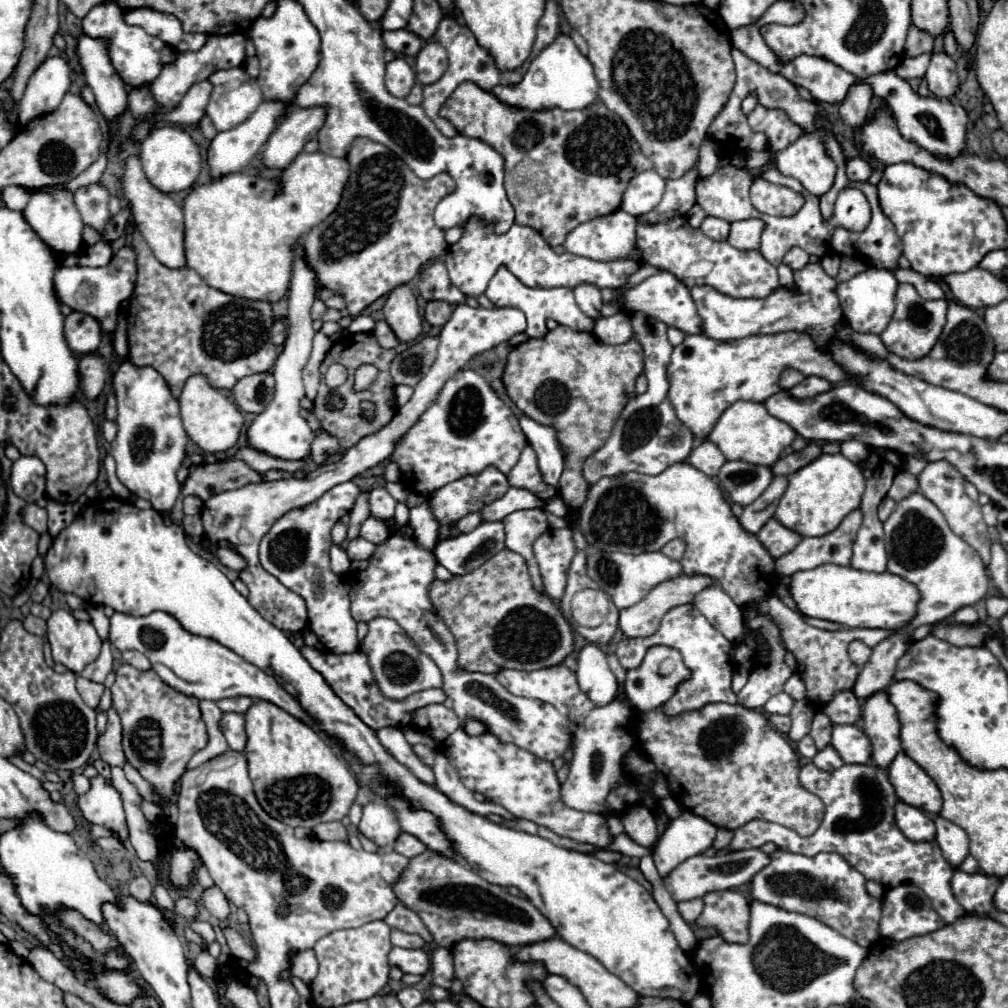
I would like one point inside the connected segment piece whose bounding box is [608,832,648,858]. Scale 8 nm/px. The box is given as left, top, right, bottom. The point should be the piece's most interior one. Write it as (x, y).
(623, 843)

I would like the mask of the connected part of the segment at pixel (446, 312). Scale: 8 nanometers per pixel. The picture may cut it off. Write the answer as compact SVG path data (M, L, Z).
M428 302L424 310L424 318L432 326L444 326L452 316L452 304L448 302Z

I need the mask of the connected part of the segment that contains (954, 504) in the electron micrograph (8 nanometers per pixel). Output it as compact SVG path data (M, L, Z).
M936 462L936 464L926 464L924 472L918 476L918 482L920 482L920 488L918 492L924 494L930 502L934 502L938 506L938 510L944 514L948 526L952 528L954 534L958 534L960 538L964 538L982 558L984 566L990 564L990 536L988 536L988 528L982 520L982 510L980 510L980 504L970 500L966 494L964 494L964 478L950 466L950 464L944 464L944 462Z

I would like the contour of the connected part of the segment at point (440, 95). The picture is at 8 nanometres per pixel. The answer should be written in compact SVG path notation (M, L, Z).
M446 14L446 16L442 18L442 22L440 22L436 34L432 36L432 40L438 42L438 44L442 44L442 46L446 48L450 64L448 64L448 70L444 72L444 76L442 76L438 82L424 86L424 102L422 102L422 108L424 108L426 116L436 124L436 128L438 128L446 138L452 138L452 136L456 134L456 128L454 128L448 120L440 118L440 116L438 116L438 110L440 110L442 104L452 96L452 92L456 90L456 86L462 84L462 82L466 82L466 80L472 80L474 84L478 84L478 86L484 88L484 90L492 90L496 84L516 84L516 80L520 80L520 76L524 74L524 66L520 66L520 68L516 68L516 70L500 70L500 68L496 66L492 54L476 42L476 36L470 32L470 28L456 24L456 20L454 20L452 14Z

